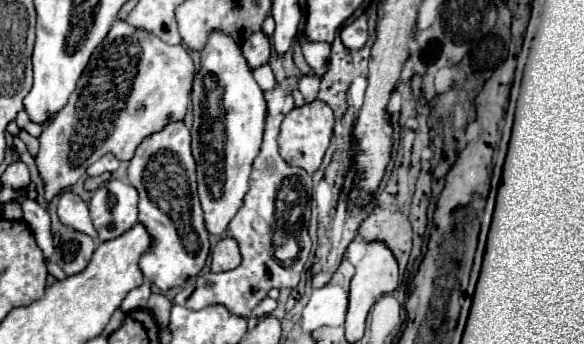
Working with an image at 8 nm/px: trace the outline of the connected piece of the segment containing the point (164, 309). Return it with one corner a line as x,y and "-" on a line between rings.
153,294
153,296
149,298
147,310
151,310
151,314
155,314
155,320
157,320
159,324
163,324
163,328
165,328
167,322
169,322
171,306
173,306
171,300
167,300
167,298
161,296
161,294

